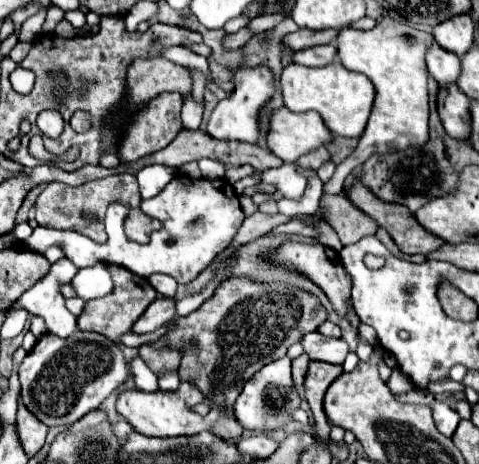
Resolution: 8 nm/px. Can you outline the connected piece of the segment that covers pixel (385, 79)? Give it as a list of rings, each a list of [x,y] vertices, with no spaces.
[[[389,17],[377,23],[371,31],[359,31],[345,27],[337,37],[337,57],[349,71],[365,73],[375,85],[375,103],[371,109],[365,133],[359,139],[357,149],[343,159],[333,177],[323,183],[323,193],[341,193],[345,177],[357,165],[365,163],[369,155],[383,151],[401,151],[401,147],[419,147],[429,139],[429,99],[427,99],[427,67],[425,51],[433,43],[433,35],[415,27],[403,25]]]

